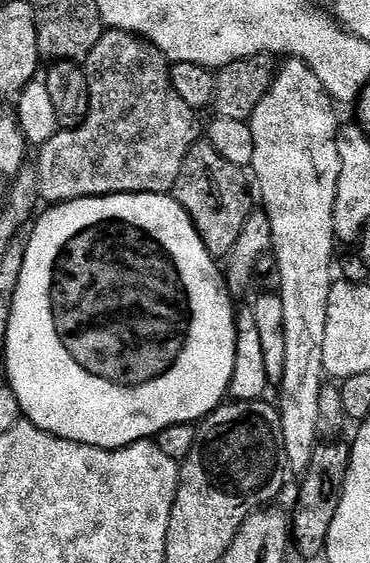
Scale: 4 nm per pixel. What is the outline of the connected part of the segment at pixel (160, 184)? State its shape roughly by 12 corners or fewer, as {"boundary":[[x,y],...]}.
{"boundary":[[130,32],[84,60],[89,113],[36,153],[40,199],[169,194],[202,139]]}

